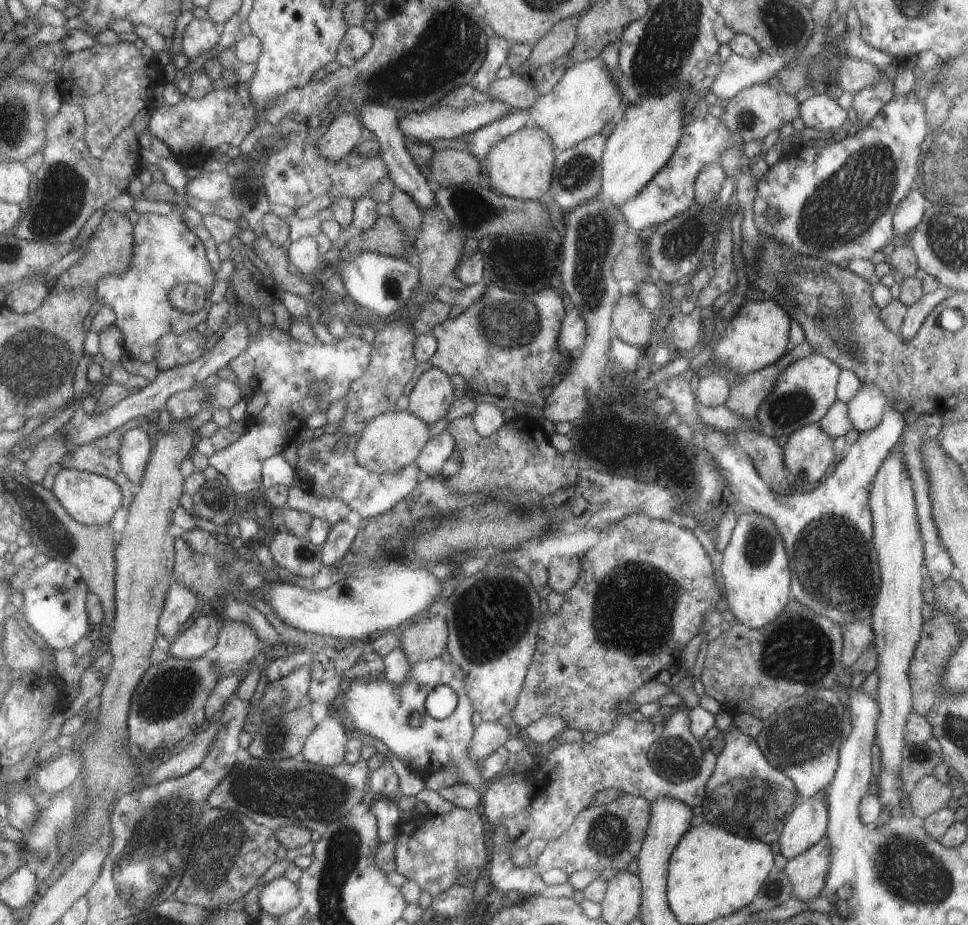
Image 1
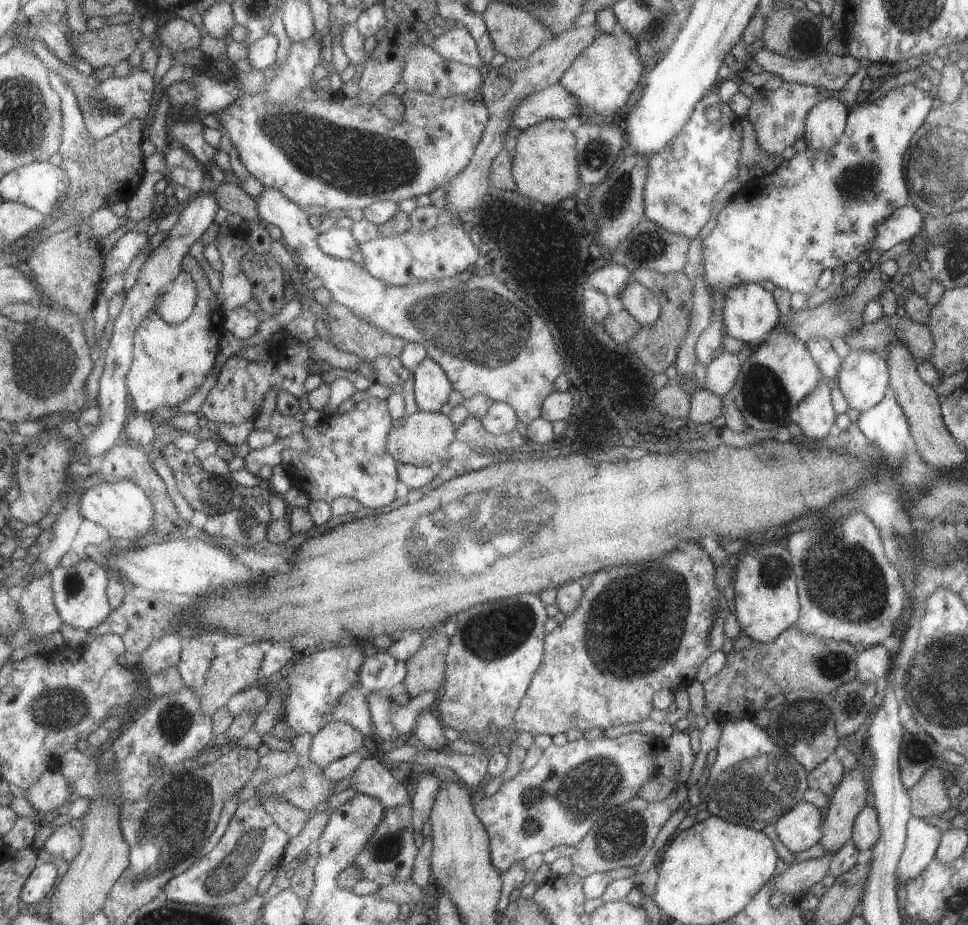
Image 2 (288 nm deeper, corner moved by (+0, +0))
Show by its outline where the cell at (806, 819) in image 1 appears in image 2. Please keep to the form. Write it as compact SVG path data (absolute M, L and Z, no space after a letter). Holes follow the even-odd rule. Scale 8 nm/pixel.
M801 800L795 808L785 812L783 818L779 818L775 830L779 842L797 856L799 852L819 842L821 824L823 818L819 814L819 808Z

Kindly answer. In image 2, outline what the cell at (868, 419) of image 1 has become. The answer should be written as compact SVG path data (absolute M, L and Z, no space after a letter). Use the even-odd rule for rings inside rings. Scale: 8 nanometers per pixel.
M853 350L843 362L833 382L847 402L859 414L873 408L889 390L887 360L875 352Z

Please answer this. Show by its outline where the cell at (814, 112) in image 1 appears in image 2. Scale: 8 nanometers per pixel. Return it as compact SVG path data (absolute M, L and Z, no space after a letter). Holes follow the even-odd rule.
M837 98L819 100L809 112L805 120L805 144L813 150L827 150L841 136L845 122L849 116L849 108L843 106Z

